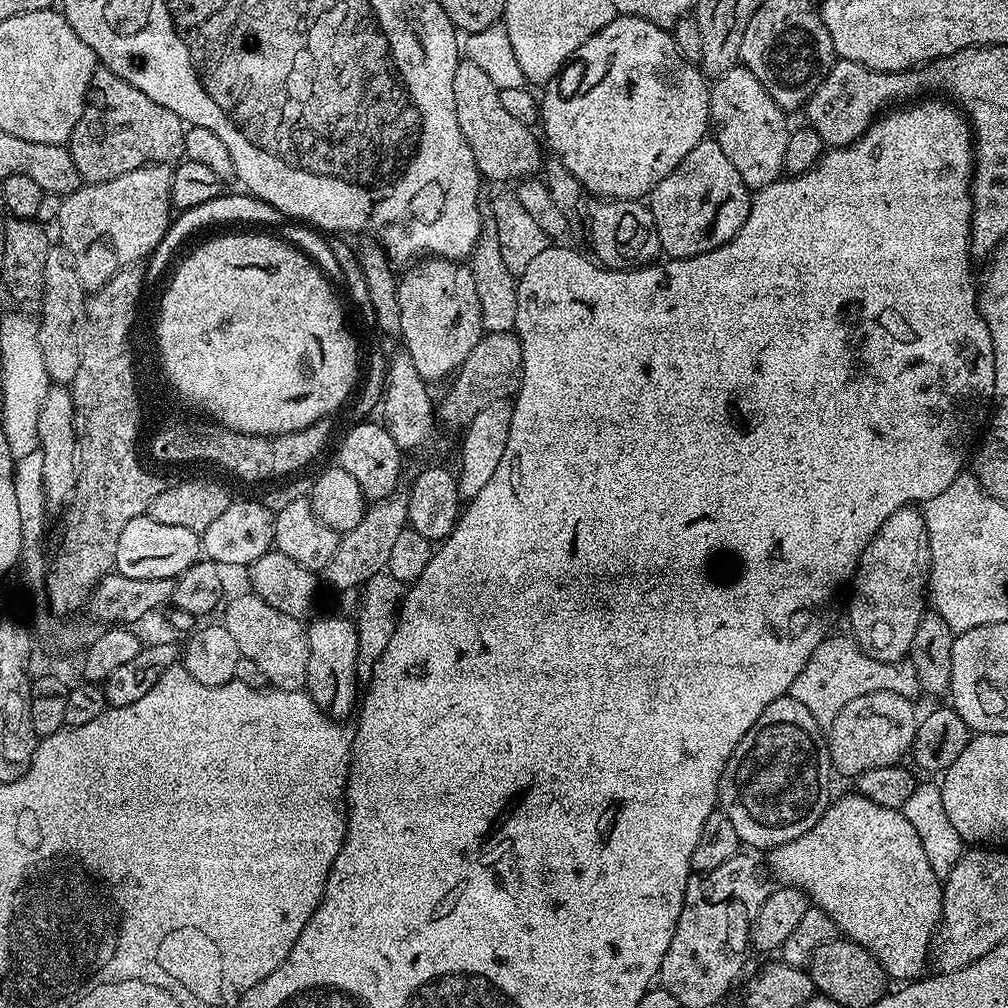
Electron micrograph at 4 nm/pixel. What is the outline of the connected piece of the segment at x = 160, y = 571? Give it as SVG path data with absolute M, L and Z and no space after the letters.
M147 514L126 522L118 534L115 571L126 578L170 578L181 576L191 564L202 556L202 536L186 526L165 526L154 522Z

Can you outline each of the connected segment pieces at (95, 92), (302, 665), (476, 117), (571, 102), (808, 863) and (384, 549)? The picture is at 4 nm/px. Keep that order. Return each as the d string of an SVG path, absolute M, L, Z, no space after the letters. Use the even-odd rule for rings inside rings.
M103 66L97 67L88 87L88 100L84 103L82 118L74 126L66 145L78 166L84 184L106 182L143 164L168 164L184 156L186 125L166 106L158 106L154 98L146 98L138 86L130 86L118 74Z
M247 595L236 596L223 605L224 628L230 630L241 657L255 662L262 669L262 674L266 674L271 687L291 692L301 691L308 683L310 650L307 627L297 617L282 614L282 610L274 610L274 606L270 606L262 597Z
M467 58L461 59L460 65L454 70L453 85L458 126L474 154L481 177L487 181L508 178L520 180L535 175L544 162L538 144L539 137L536 138L531 125L516 121L503 109L500 89L490 81L486 70L481 70Z
M616 15L580 47L579 60L580 77L577 80L557 78L548 81L543 89L543 139L548 139L549 146L556 151L553 152L555 159L565 164L566 170L577 179L585 193L593 192L596 198L609 200L647 197L658 182L662 182L662 178L666 178L666 174L670 174L670 170L674 170L678 162L682 162L682 158L686 158L686 154L690 154L690 150L694 150L694 146L701 144L709 135L709 81L705 73L678 50L669 29L659 28L654 22L646 22L646 18L637 16ZM636 100L642 108L642 120L636 122L634 118L634 122L618 122L624 114L628 116L630 102L636 106ZM614 120L620 128L626 128L628 134L616 134Z
M851 795L833 799L822 818L806 834L771 849L770 872L781 885L800 888L813 905L826 910L834 918L837 929L847 939L870 950L893 981L911 982L923 977L924 967L930 964L930 949L942 914L942 880L934 874L918 830L914 830L901 809L878 806L870 798Z
M403 491L391 492L386 498L367 505L362 522L354 526L354 530L343 533L338 550L334 550L334 558L324 567L323 579L326 578L336 588L359 589L374 574L385 571L390 562L390 553L398 534L409 527L408 497Z

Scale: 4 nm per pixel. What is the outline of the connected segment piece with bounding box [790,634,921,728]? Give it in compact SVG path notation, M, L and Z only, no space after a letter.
M832 634L825 637L818 649L814 650L810 661L806 662L801 674L798 674L792 683L790 694L810 710L820 727L828 728L847 702L852 702L864 694L876 693L878 690L901 693L909 698L921 693L920 683L910 662L886 663L870 658L853 637Z

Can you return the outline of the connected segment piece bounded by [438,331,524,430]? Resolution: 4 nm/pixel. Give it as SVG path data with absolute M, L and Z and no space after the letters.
M515 331L490 332L481 336L478 346L470 350L466 362L451 377L447 385L448 393L444 401L438 404L438 420L441 425L448 428L463 430L478 414L478 410L486 410L490 402L498 402L515 397L520 389L524 377L524 363L522 362L522 346L516 337Z

